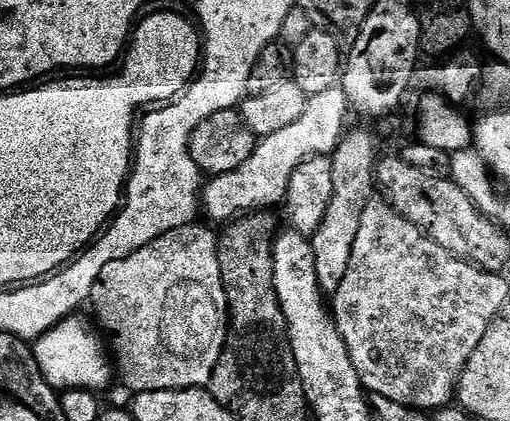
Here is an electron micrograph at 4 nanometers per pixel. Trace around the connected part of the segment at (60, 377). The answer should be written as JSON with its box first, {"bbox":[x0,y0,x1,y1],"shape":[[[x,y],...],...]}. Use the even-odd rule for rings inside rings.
{"bbox":[35,313,114,393],"shape":[[[80,313],[66,316],[61,323],[54,325],[54,329],[35,340],[38,369],[42,369],[45,381],[61,392],[78,390],[101,393],[107,389],[108,382],[114,379],[114,363],[97,328],[91,322],[88,324],[82,316]]]}

